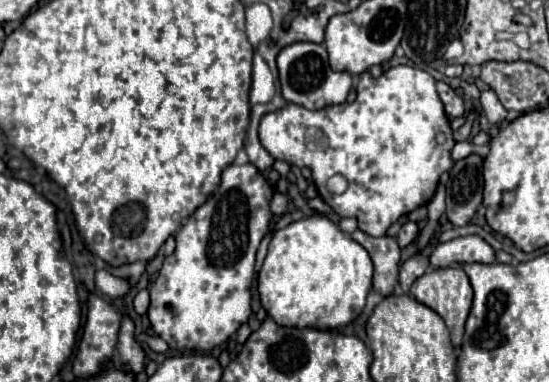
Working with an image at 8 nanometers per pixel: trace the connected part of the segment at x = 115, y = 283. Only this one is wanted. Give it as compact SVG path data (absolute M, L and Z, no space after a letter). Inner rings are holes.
M97 270L97 274L95 274L95 286L97 286L97 290L101 290L103 294L107 294L111 298L125 296L127 290L131 288L131 284L129 284L127 278L117 278L117 276L109 274L107 270Z

